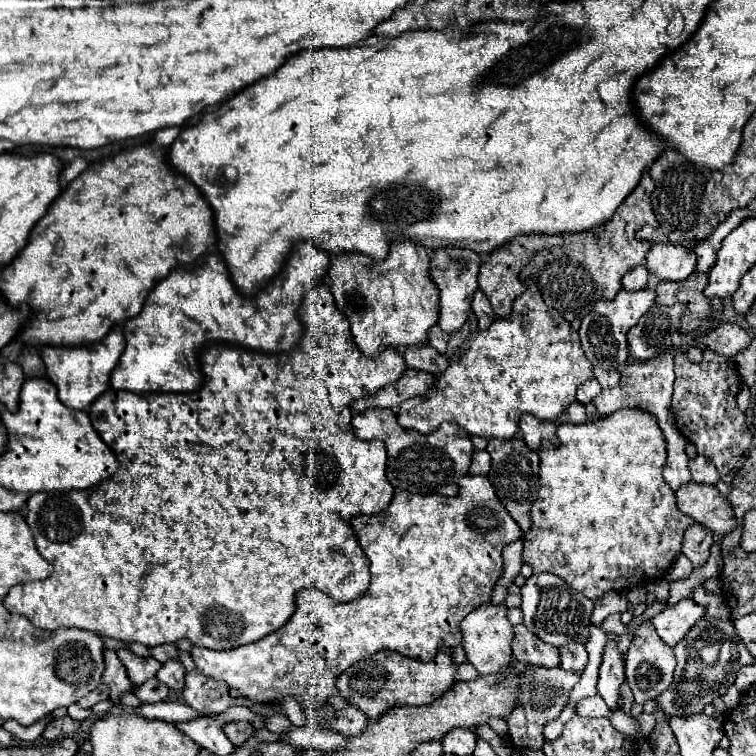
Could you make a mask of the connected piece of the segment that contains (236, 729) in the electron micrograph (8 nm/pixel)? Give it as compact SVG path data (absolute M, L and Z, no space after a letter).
M228 722L228 724L224 724L222 730L228 736L228 740L232 744L236 744L236 746L244 744L250 738L250 734L254 732L254 728L252 728L250 722Z

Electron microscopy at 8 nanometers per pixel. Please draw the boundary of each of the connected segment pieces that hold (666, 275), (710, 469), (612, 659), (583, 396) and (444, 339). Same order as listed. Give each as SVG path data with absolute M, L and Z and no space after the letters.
M654 244L646 256L648 272L660 280L686 280L696 268L696 256L692 250L674 244Z
M706 456L692 458L688 466L690 466L690 474L692 474L694 482L698 482L698 484L716 484L718 482L718 472Z
M610 634L608 648L604 652L604 660L600 666L600 678L598 678L598 694L608 704L610 710L618 708L618 698L620 698L618 688L624 682L624 664L616 650L616 640L618 638Z
M592 378L592 380L588 380L588 382L584 382L580 388L578 388L578 394L576 394L576 398L578 398L578 402L580 404L590 404L592 402L592 398L594 396L598 396L600 394L600 390L602 390L602 386L598 384L598 380L596 378Z
M434 324L430 330L428 330L428 346L436 348L440 354L446 352L446 346L448 346L448 334L444 334L440 330L438 324Z

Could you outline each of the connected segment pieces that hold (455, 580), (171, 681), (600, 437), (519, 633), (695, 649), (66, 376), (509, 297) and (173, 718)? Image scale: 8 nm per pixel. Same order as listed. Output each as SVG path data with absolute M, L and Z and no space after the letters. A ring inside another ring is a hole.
M464 476L464 478L458 482L458 492L456 492L456 496L452 496L452 498L444 498L444 496L420 496L420 494L412 494L412 492L400 490L400 492L394 494L390 506L388 506L384 512L380 512L380 514L376 514L376 516L362 516L362 514L360 514L360 516L354 516L354 518L352 518L352 528L354 528L354 534L356 534L356 538L358 538L364 554L366 554L368 560L370 560L372 580L370 580L368 592L366 592L362 598L352 600L352 602L346 602L346 604L340 604L340 602L336 604L336 602L334 602L330 596L326 596L324 592L314 590L314 588L306 588L306 590L298 592L298 596L296 596L296 612L292 614L292 618L290 618L282 628L278 628L276 632L260 638L258 642L252 642L252 644L248 644L248 646L240 646L240 648L236 648L236 650L222 650L222 652L210 650L210 648L192 646L190 656L192 656L194 664L196 664L196 668L200 668L204 674L208 674L208 676L212 676L212 678L224 680L226 684L230 684L230 688L236 688L242 696L250 698L250 700L256 702L256 704L270 704L270 702L280 700L282 696L296 696L296 700L298 700L302 706L304 706L304 704L322 706L322 704L326 704L326 698L328 698L328 696L336 694L336 684L334 684L334 682L336 682L336 676L338 676L340 672L344 672L344 668L348 668L348 666L352 666L354 662L358 662L358 660L362 660L362 658L368 658L368 656L372 656L372 654L376 654L376 652L380 652L380 650L400 652L400 654L412 656L412 658L416 658L416 660L432 660L432 658L436 656L436 648L440 648L442 644L444 644L444 646L450 646L450 648L458 646L458 644L462 642L462 640L460 640L460 628L458 628L460 620L462 620L468 612L476 610L478 606L482 606L482 604L486 604L486 602L490 600L492 590L494 590L494 586L496 586L496 582L498 582L498 578L500 578L500 574L502 574L502 548L504 548L506 544L522 538L522 532L520 532L518 524L508 516L506 508L504 508L504 506L500 504L500 500L496 498L494 488L492 488L492 484L490 484L490 480L488 480L486 476Z
M168 660L160 668L160 672L156 674L156 678L160 682L164 682L172 690L182 690L184 688L184 674L186 674L186 670L184 670L184 666L178 660Z
M620 410L620 412L614 412L612 416L608 416L608 420L598 418L594 422L584 422L580 426L560 424L556 430L556 438L560 442L558 446L552 446L548 440L544 440L538 450L538 454L540 454L540 490L538 490L538 498L532 504L532 512L530 512L530 520L534 520L534 522L532 522L530 530L524 534L522 560L532 566L534 574L540 574L540 572L556 574L570 588L582 592L590 600L598 600L602 594L606 594L610 590L621 591L637 586L646 580L652 580L652 578L662 578L670 570L674 560L678 558L680 548L682 548L682 536L694 520L684 516L678 510L676 496L670 490L670 486L666 484L666 480L662 478L662 466L666 462L666 444L664 444L664 434L660 432L660 426L656 424L656 420L652 420L652 416L648 416L646 412Z
M524 624L512 626L514 630L514 640L512 640L512 656L518 662L532 664L532 666L544 666L544 668L554 668L560 664L560 650L544 644L542 640L536 640Z
M702 616L692 630L674 646L678 666L670 688L656 698L656 706L664 716L692 716L716 700L716 692L724 692L732 684L732 674L738 668L752 664L754 658L744 642L736 636L732 620ZM704 678L704 680L702 680Z
M114 326L100 342L92 342L86 346L42 346L40 356L46 364L48 378L58 388L60 402L76 410L88 410L90 404L108 388L108 376L112 368L118 364L122 352L124 352L122 326Z
M526 234L526 236L516 236L508 244L500 246L494 252L488 254L488 258L482 262L482 268L480 268L480 274L478 274L478 284L480 284L480 290L486 294L486 298L490 300L496 316L500 316L500 318L508 318L510 316L512 302L526 290L524 284L518 280L520 270L528 264L528 260L534 256L536 250L552 248L554 244L562 244L562 236L560 234L554 234L554 236L548 236L548 234L544 234L544 236L542 234Z
M156 702L156 704L142 704L140 714L146 718L154 720L166 720L166 722L184 722L198 718L200 714L192 708L182 708L182 704L172 704L172 702Z

